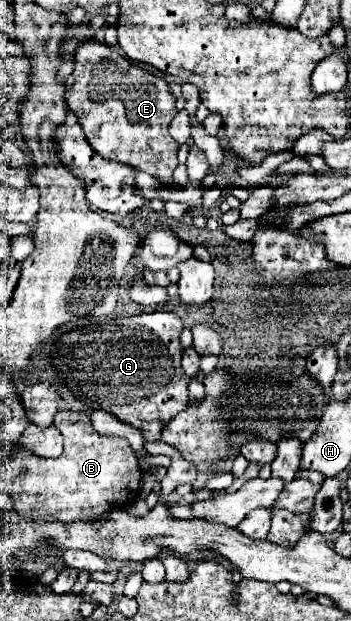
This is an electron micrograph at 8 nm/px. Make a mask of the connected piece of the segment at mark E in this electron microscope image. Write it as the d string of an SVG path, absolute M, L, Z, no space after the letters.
M85 38L75 52L75 70L65 82L65 98L99 156L129 162L161 182L171 182L179 144L169 136L167 126L177 110L169 84L163 78L131 64L117 48Z

